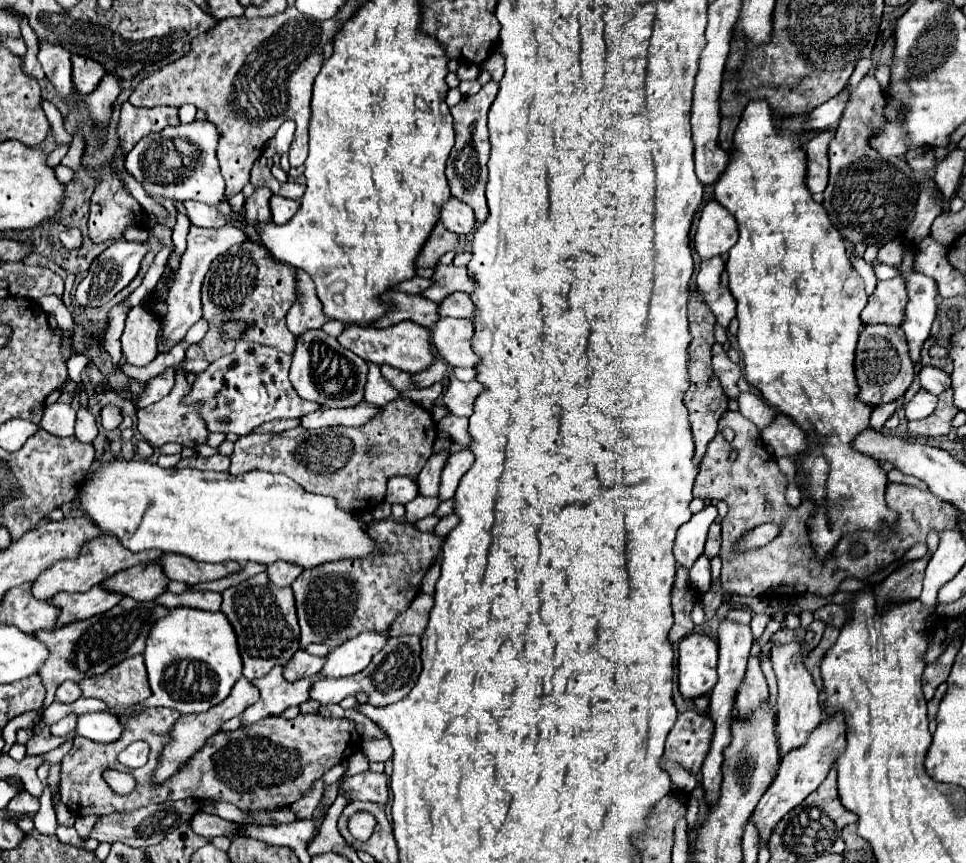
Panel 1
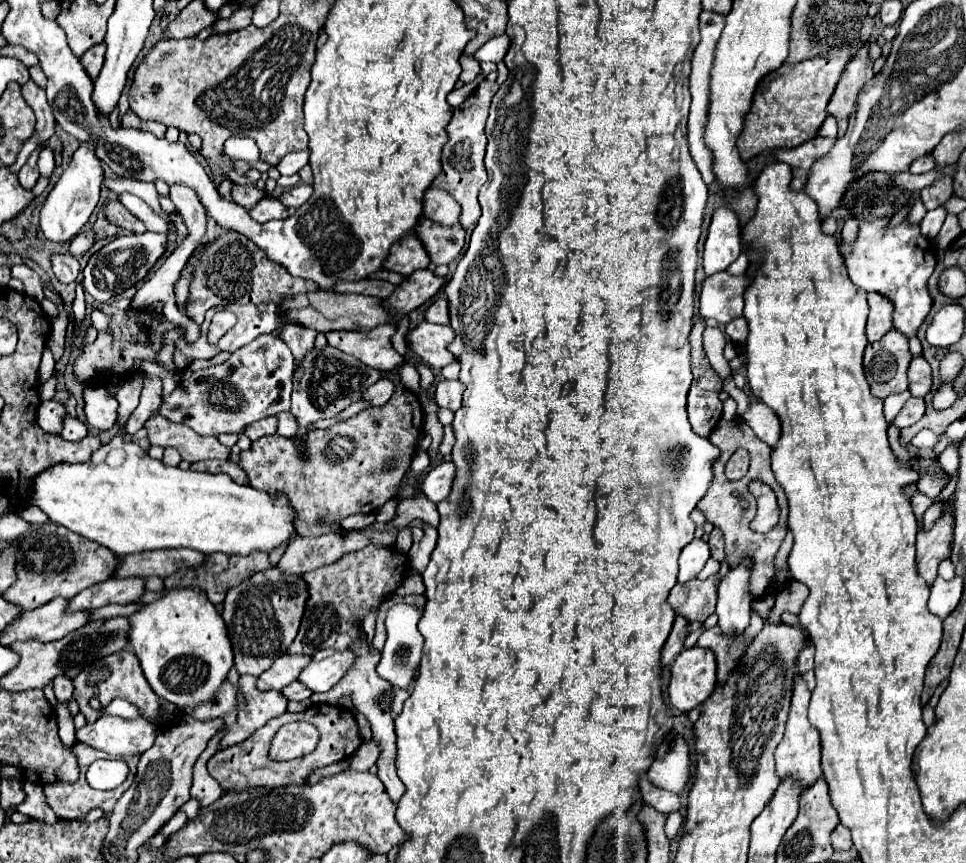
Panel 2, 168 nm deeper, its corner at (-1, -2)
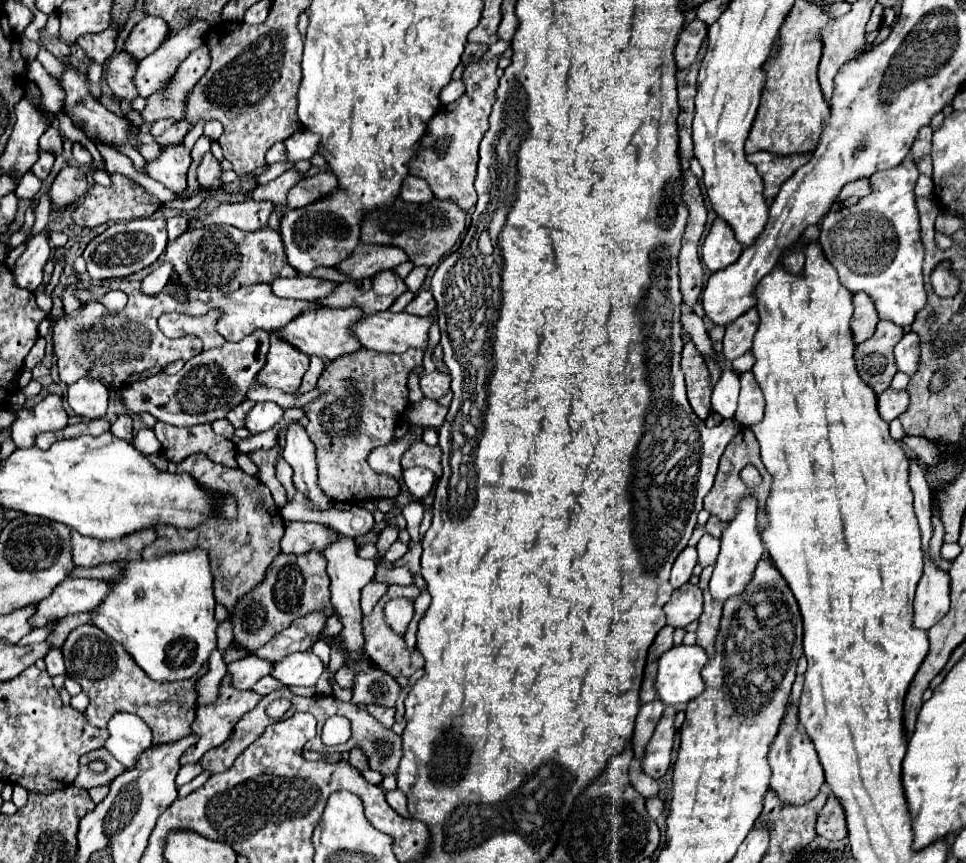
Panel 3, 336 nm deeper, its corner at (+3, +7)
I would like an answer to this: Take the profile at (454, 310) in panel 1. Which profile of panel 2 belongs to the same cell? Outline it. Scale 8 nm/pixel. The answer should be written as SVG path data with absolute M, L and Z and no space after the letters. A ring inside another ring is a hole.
M438 297L426 311L426 321L430 323L450 323L450 309L448 309L448 299Z

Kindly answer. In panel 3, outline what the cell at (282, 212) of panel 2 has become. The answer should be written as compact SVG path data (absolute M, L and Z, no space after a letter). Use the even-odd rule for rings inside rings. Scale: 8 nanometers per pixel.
M246 200L242 204L220 204L218 208L202 216L202 226L228 224L246 232L256 232L266 226L272 210L274 210L272 202L256 202L256 200Z

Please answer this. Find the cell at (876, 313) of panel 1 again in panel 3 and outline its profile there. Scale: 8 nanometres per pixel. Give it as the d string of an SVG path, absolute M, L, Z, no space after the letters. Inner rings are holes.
M864 292L854 294L852 304L854 304L854 314L850 320L850 330L852 330L852 340L856 344L860 344L868 336L872 336L876 322L880 318L876 316L876 308L872 308L872 300L868 300L868 296L864 296Z

